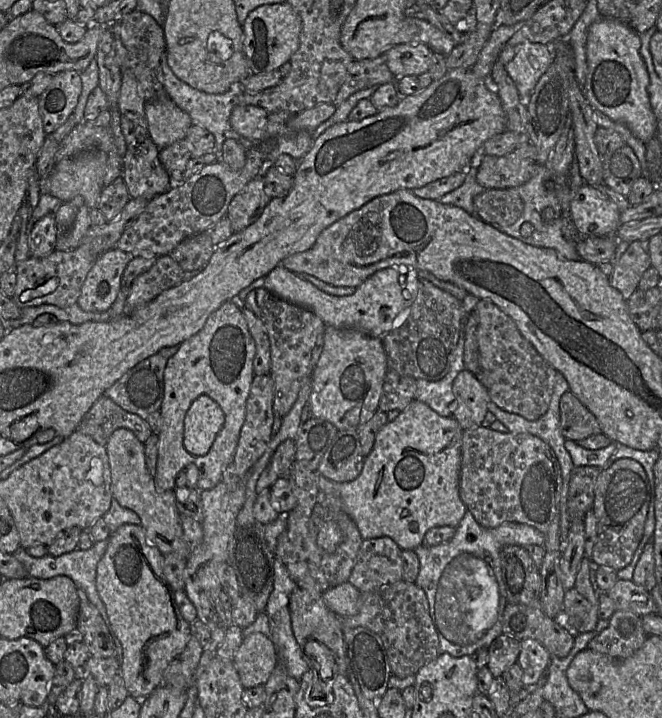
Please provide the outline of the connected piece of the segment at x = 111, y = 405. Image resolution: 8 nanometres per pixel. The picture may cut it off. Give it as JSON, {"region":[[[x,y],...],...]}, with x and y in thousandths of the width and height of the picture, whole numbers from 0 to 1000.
{"region":[[[153,552],[144,558],[118,593],[122,603],[136,607],[157,623],[169,603],[180,596],[199,600],[216,618],[231,604],[221,585],[189,572],[160,552]]]}

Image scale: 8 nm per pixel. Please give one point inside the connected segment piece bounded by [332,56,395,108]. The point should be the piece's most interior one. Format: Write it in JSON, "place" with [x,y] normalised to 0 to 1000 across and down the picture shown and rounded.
{"place":[551,102]}

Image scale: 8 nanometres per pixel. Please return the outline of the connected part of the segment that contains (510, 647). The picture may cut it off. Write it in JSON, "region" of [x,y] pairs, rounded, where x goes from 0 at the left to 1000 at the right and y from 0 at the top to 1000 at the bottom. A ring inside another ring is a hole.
{"region":[[[757,883],[743,893],[737,908],[734,928],[746,944],[757,943],[773,925],[781,922],[785,909],[785,891]]]}

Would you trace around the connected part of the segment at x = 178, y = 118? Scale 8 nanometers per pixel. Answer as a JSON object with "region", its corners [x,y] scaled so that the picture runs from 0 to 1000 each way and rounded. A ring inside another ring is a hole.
{"region":[[[255,134],[219,143],[219,162],[225,188],[243,209],[279,194],[290,175],[287,162],[270,150]]]}

